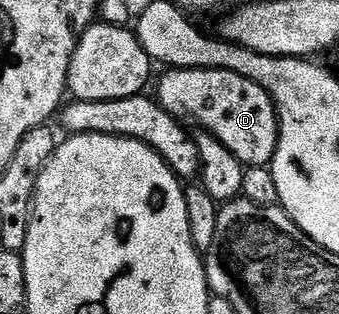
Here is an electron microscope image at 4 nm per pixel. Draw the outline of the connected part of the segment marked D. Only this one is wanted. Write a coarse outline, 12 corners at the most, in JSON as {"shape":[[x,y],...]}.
{"shape":[[172,70],[157,101],[237,160],[270,167],[279,116],[228,70]]}

